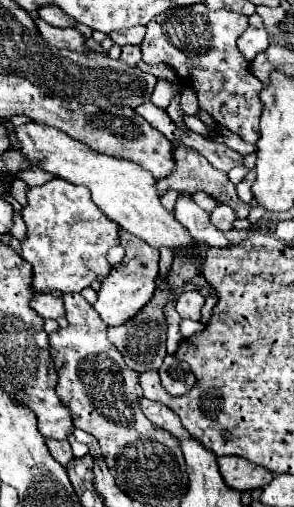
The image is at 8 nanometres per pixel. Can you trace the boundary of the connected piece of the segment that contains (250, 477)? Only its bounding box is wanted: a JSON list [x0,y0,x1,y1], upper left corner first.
[217,457,273,491]

